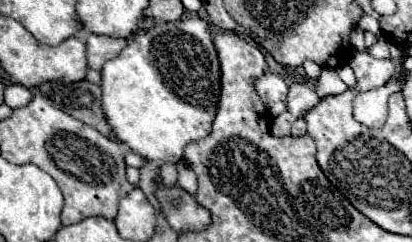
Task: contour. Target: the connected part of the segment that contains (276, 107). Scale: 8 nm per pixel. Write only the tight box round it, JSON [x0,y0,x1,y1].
[253,73,287,115]

